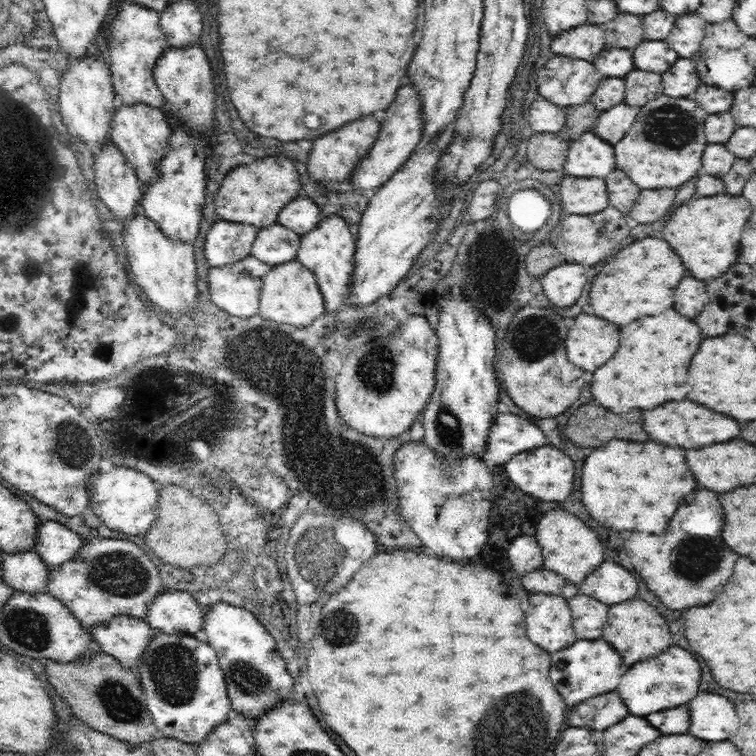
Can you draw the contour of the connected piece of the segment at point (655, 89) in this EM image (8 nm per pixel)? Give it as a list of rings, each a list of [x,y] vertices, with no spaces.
[[[634,68],[625,76],[625,99],[628,106],[640,108],[646,102],[662,96],[662,74]]]

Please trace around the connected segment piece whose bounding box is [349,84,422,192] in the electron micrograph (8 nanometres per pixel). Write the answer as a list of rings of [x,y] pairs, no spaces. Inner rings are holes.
[[[406,84],[398,90],[396,100],[392,106],[386,110],[386,120],[382,122],[380,136],[376,139],[373,147],[366,153],[364,158],[360,158],[359,166],[352,171],[350,182],[353,188],[360,192],[364,189],[373,189],[381,187],[388,182],[393,174],[398,172],[405,162],[413,154],[414,148],[422,136],[422,105],[420,97],[412,84]]]

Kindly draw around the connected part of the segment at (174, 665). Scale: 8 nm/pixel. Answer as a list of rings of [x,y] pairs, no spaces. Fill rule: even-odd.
[[[157,631],[142,654],[137,675],[155,728],[165,737],[200,744],[231,711],[226,677],[214,648],[194,635],[168,635]]]

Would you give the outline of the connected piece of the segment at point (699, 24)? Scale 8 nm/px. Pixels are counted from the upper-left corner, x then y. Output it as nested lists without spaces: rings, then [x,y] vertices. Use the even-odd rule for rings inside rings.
[[[698,12],[676,17],[672,31],[665,40],[678,53],[679,58],[690,59],[698,53],[708,23]]]

